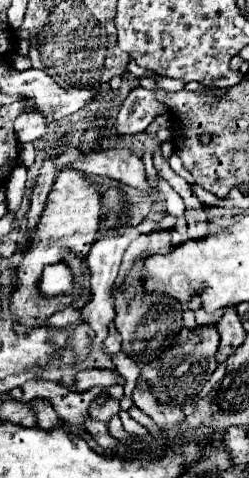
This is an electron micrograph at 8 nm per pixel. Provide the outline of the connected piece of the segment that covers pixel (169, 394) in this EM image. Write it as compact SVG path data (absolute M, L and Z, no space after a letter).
M214 325L196 327L196 329L182 327L178 339L174 339L174 343L158 359L144 365L142 379L152 385L152 393L156 399L162 399L166 405L172 407L182 407L186 401L194 399L200 393L204 383L216 371L218 345L220 345L220 333Z

